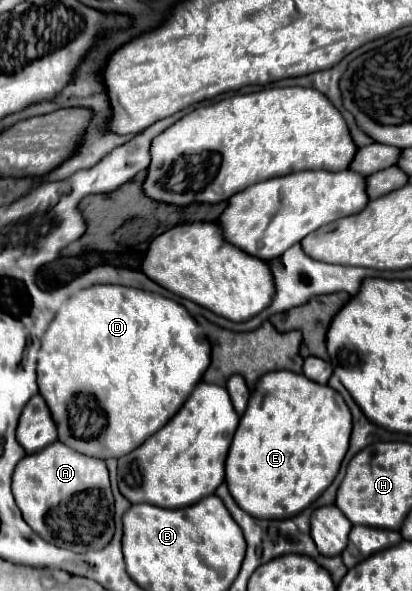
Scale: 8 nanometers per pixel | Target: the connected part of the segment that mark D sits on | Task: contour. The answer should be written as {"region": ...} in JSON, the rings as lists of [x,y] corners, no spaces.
{"region":[[[93,285],[75,293],[41,337],[37,385],[57,425],[59,441],[99,459],[123,457],[157,433],[183,405],[211,363],[211,345],[183,305],[157,293],[123,285]]]}

